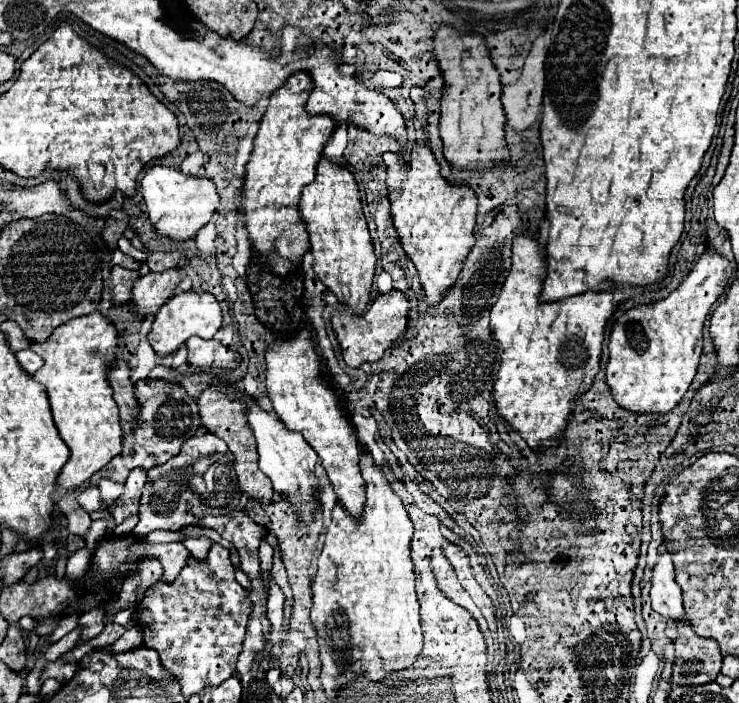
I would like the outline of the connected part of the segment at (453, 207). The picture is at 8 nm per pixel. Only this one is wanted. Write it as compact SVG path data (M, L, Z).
M415 145L407 165L401 163L395 153L385 153L383 161L387 165L387 191L397 237L419 273L425 303L433 307L447 295L447 289L455 285L459 271L463 269L463 259L467 259L475 245L473 229L477 197L469 187L449 185L441 177L439 163L429 147Z

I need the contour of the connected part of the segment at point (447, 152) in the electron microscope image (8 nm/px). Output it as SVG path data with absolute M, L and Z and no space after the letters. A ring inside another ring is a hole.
M443 25L433 39L433 55L439 63L445 91L441 97L439 133L443 139L443 155L453 171L487 171L497 163L509 163L505 143L505 113L501 105L501 81L491 63L489 51L479 35L457 35Z

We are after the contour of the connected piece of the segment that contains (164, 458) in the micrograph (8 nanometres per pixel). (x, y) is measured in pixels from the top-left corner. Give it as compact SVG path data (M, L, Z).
M137 381L135 383L135 397L139 403L137 427L129 435L123 437L123 451L117 457L113 457L107 463L107 467L103 467L103 471L93 475L89 479L89 483L85 483L85 487L95 487L99 483L99 479L103 479L103 477L109 477L117 483L125 483L129 477L129 471L133 471L135 467L141 467L147 471L151 467L167 463L171 457L175 457L181 451L183 441L193 437L197 433L197 429L201 427L197 403L177 383Z

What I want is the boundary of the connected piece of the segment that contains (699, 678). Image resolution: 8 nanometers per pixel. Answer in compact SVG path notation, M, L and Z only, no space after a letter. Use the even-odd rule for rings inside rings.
M677 621L677 631L679 637L675 641L677 659L673 663L673 683L703 685L715 681L723 661L715 639L699 637L685 621Z

